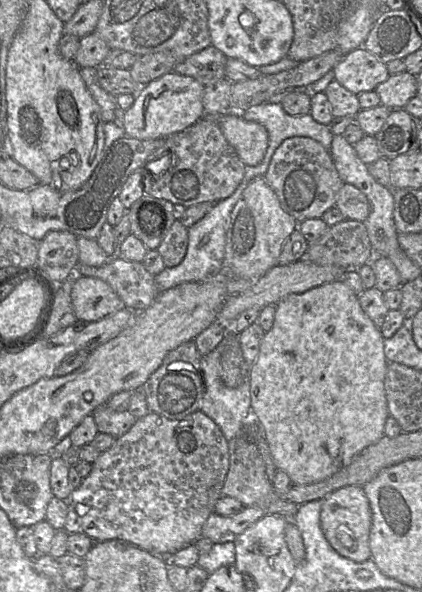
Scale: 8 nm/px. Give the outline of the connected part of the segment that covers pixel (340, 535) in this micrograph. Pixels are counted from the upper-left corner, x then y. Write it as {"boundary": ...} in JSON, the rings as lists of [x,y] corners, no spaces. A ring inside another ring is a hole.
{"boundary":[[[350,485],[335,490],[322,500],[320,524],[326,540],[341,556],[356,563],[371,558],[369,533],[372,523],[371,510],[363,486]]]}

